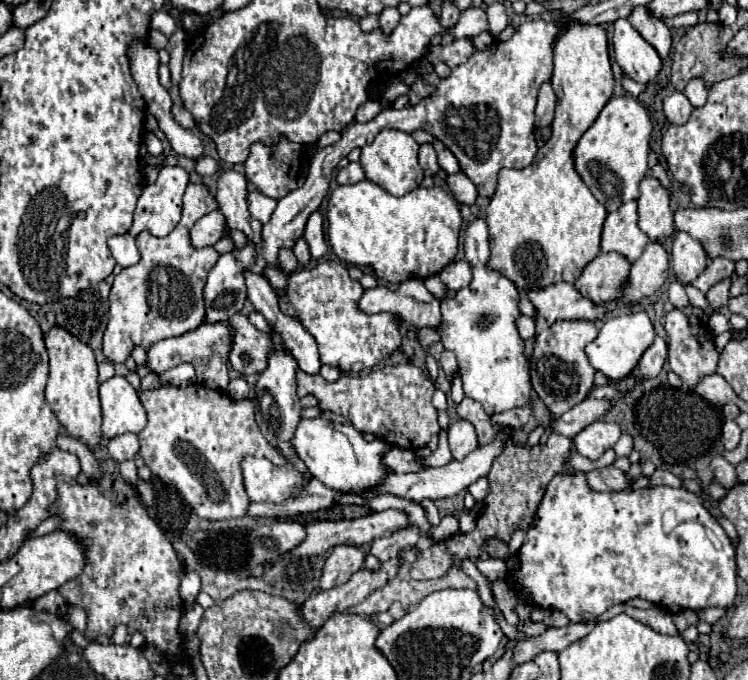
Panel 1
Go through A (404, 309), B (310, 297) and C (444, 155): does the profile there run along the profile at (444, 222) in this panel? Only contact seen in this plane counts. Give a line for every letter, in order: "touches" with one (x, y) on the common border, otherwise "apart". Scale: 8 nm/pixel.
A: touches (409, 279)
B: touches (341, 260)
C: apart

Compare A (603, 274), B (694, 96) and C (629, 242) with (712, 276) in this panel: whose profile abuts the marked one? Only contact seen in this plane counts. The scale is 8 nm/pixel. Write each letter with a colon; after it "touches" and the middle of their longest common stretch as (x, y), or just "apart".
A: apart
B: apart
C: apart

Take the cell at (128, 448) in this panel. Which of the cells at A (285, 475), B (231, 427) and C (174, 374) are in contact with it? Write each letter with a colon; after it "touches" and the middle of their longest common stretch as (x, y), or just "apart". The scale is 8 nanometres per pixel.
A: apart
B: touches (139, 443)
C: apart

